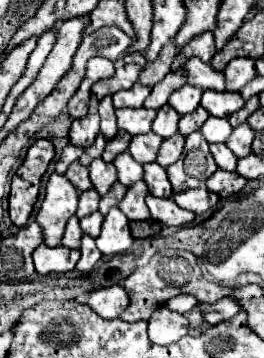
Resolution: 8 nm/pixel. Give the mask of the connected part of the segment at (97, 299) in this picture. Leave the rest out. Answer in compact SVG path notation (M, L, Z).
M108 286L108 288L94 290L86 304L102 318L114 320L128 308L128 302L130 298L122 286Z

